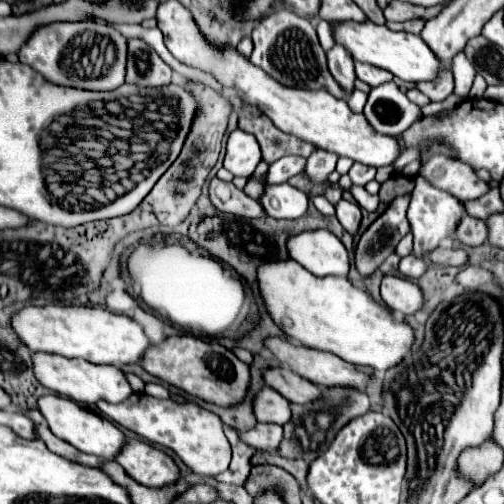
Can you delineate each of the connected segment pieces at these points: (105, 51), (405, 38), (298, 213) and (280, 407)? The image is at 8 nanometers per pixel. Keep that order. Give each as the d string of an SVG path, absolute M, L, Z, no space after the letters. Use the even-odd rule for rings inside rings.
M51 24L43 28L43 32L31 36L31 42L19 50L19 60L51 84L109 92L125 82L127 38L109 24ZM73 52L77 52L77 62L73 62Z
M369 20L363 24L353 24L353 22L337 24L333 32L335 32L335 42L343 44L355 60L389 70L393 76L405 82L423 82L423 80L431 82L439 78L441 70L451 68L449 62L443 62L435 56L435 52L423 42L421 36L415 36L409 32L393 32L387 26L377 26Z
M277 184L277 186L265 186L261 204L267 216L271 218L297 220L307 214L309 198L305 192L299 192L291 184Z
M267 386L255 396L253 410L257 422L275 422L283 426L291 420L291 402L287 402L285 396Z

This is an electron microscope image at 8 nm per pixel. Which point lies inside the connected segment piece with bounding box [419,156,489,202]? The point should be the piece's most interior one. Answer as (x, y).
(454, 176)

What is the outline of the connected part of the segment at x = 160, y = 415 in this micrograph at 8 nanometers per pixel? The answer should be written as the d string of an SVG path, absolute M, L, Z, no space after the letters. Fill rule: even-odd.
M135 394L131 396L131 400L125 400L123 404L99 402L97 408L115 424L139 434L141 438L153 444L173 450L199 476L219 476L229 466L231 446L223 434L221 420L193 402L157 400L147 394Z

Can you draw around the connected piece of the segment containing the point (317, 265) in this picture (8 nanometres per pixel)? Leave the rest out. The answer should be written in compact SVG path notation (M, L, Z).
M329 230L303 232L287 244L291 258L315 276L347 276L351 262L341 240Z

